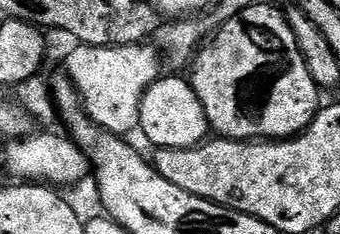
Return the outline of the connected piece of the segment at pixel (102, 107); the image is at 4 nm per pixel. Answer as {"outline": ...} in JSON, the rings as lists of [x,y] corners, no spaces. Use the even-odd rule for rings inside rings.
{"outline":[[[81,43],[75,47],[66,60],[66,72],[78,88],[83,100],[83,109],[98,126],[118,137],[128,136],[132,131],[135,133],[140,126],[143,96],[163,73],[161,53],[157,53],[147,43],[124,46]]]}

